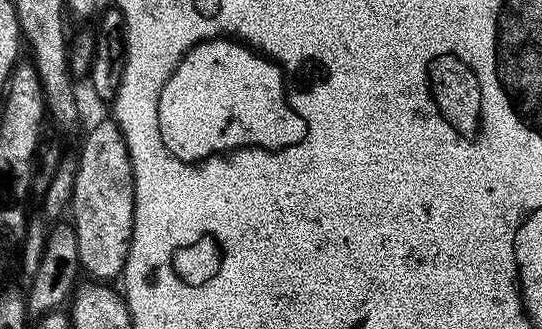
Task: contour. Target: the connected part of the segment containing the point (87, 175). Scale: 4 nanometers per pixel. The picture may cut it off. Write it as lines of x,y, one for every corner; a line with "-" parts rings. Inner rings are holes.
107,119
107,121
99,121
91,130
87,133
87,138
83,141
83,146
77,150
77,156
79,159
79,166
77,167
77,179
75,180
75,186
73,187
73,195
71,196
71,204
69,206
70,220
75,226
75,234
77,235
77,251
79,252
79,263
84,274
87,273
88,278
94,279
99,283
107,283
112,279
110,277
118,278
122,274
125,263
127,262
127,256
129,255
129,247
131,246
131,236
133,235
133,223
135,222
135,176
133,175
133,167
131,166
131,160
129,159
129,147
125,143
123,133
115,124
114,120

